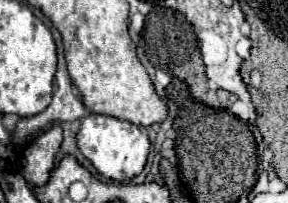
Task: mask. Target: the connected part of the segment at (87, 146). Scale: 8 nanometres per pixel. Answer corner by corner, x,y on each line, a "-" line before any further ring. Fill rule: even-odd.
86,115
76,139
82,155
98,169
98,173
112,181
126,181
136,177
144,169
150,151
150,139
142,127
106,115

